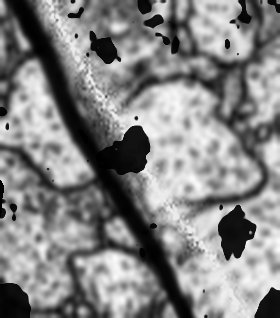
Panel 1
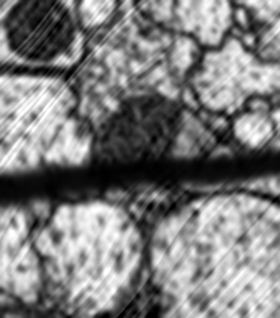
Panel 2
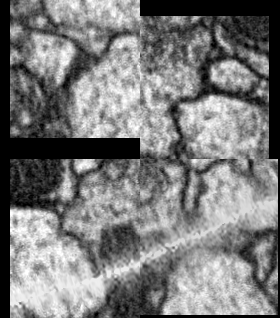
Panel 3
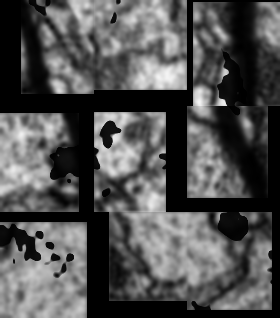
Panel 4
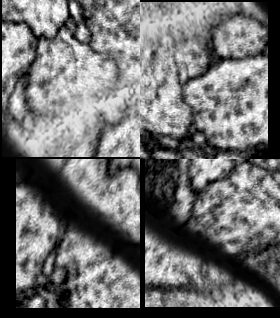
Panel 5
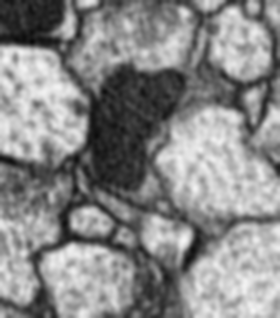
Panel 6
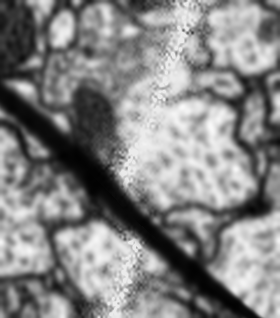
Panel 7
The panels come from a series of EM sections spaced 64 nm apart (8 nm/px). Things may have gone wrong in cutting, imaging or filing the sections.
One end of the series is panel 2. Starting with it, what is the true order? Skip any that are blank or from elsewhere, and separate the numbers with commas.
2, 5, 6, 3, 1, 7, 4

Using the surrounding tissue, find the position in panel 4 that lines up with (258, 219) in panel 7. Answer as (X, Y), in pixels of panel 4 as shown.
(240, 298)

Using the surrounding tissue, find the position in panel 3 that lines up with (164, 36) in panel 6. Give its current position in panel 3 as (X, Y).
(151, 195)

